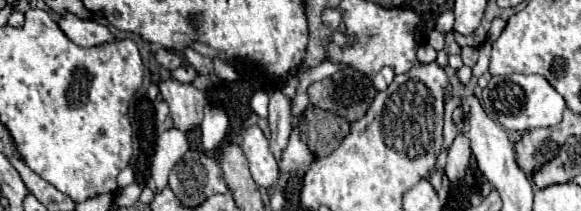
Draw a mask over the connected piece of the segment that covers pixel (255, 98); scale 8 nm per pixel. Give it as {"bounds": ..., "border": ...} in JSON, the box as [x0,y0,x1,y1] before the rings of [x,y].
{"bounds":[250,91,268,117],"border":[[[258,91],[252,95],[250,99],[250,105],[252,105],[252,111],[260,117],[266,117],[268,115],[268,95],[264,91]]]}

